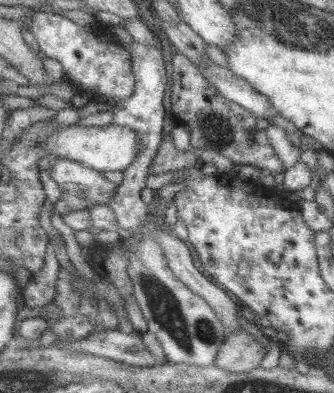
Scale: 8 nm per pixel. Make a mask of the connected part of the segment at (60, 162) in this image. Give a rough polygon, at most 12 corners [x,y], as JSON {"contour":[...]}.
{"contour":[[59,158],[49,173],[61,191],[109,203],[120,187],[101,172]]}

